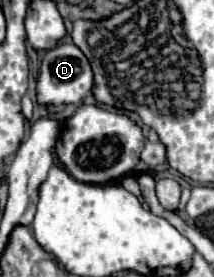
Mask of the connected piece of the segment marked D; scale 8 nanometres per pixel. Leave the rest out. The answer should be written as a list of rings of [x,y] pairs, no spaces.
[[[56,44],[42,56],[40,72],[36,78],[36,98],[40,106],[78,104],[92,88],[92,68],[88,58],[74,44]]]

